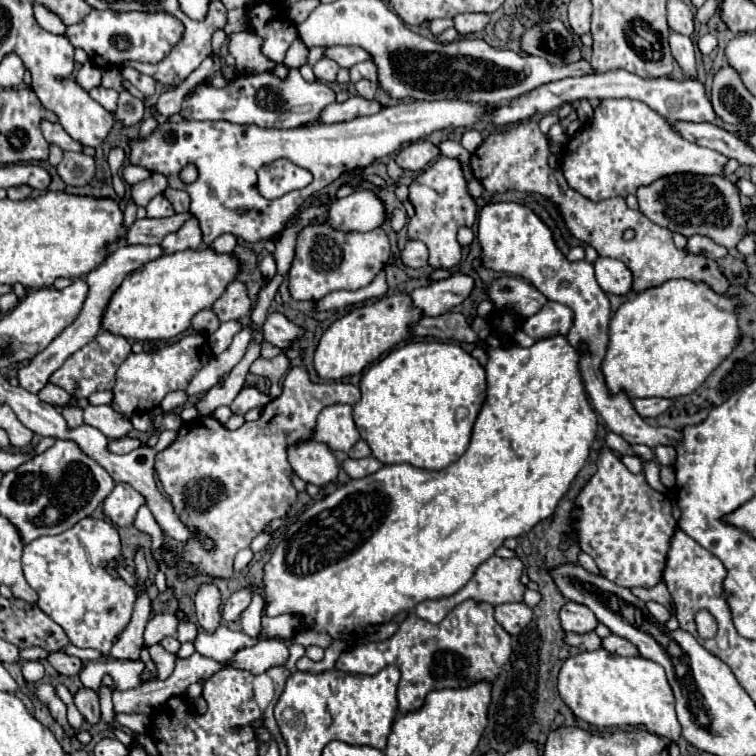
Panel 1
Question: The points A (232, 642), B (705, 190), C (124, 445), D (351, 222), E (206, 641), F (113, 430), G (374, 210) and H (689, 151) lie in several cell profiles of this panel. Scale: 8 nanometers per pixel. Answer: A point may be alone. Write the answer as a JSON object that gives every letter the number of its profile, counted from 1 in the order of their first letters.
{"A":1,"B":2,"C":3,"D":4,"E":1,"F":5,"G":4,"H":6}

